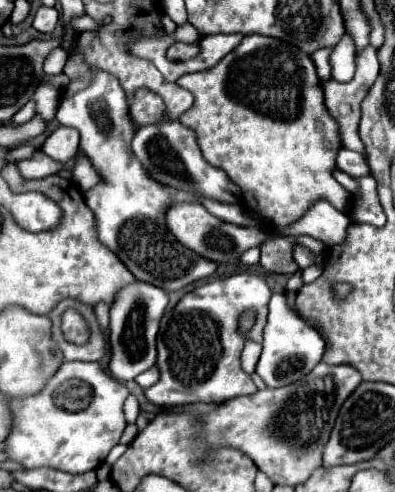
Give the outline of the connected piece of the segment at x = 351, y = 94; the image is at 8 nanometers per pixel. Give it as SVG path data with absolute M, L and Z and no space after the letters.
M370 76L368 78L358 78L358 82L354 82L354 78L346 84L338 84L336 80L330 80L324 84L324 94L326 94L326 108L334 112L334 118L338 122L338 128L340 128L340 142L342 146L350 148L350 150L358 150L358 152L364 152L364 144L358 136L358 122L360 122L360 102L362 98L366 96L366 92L370 90L370 86L374 84L376 76Z

